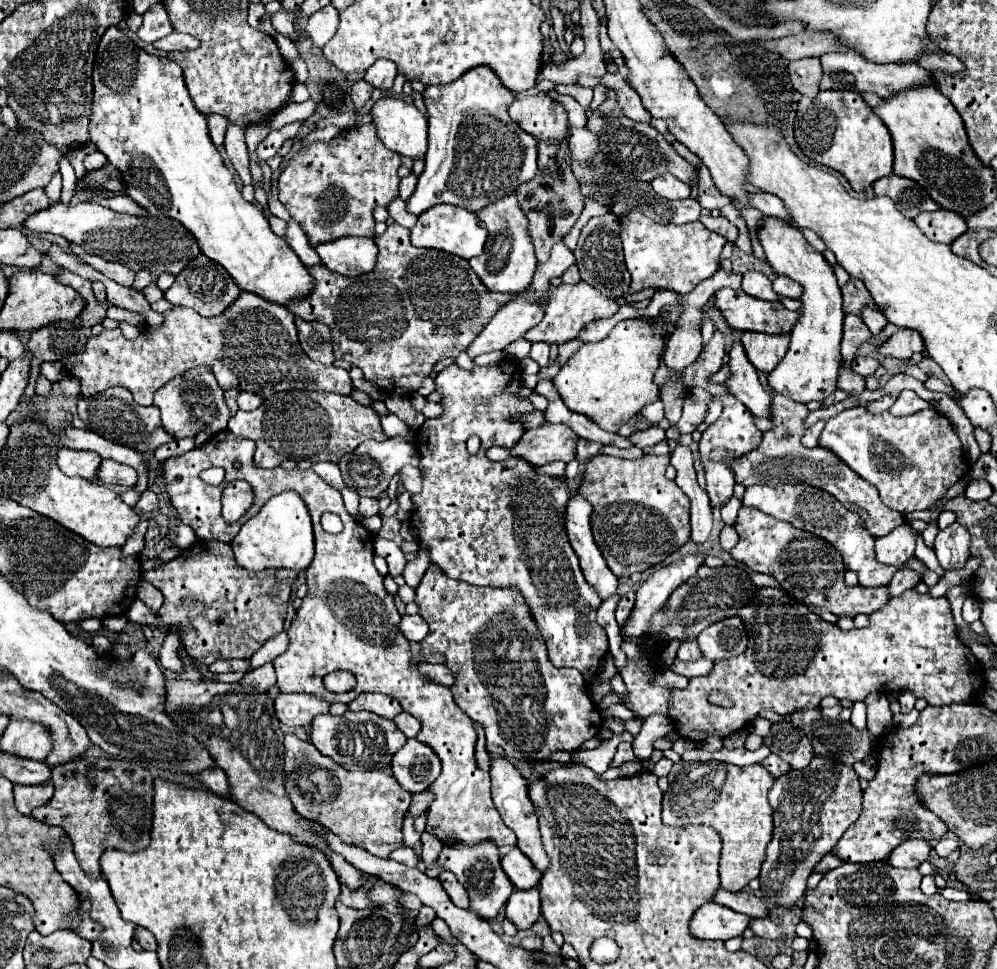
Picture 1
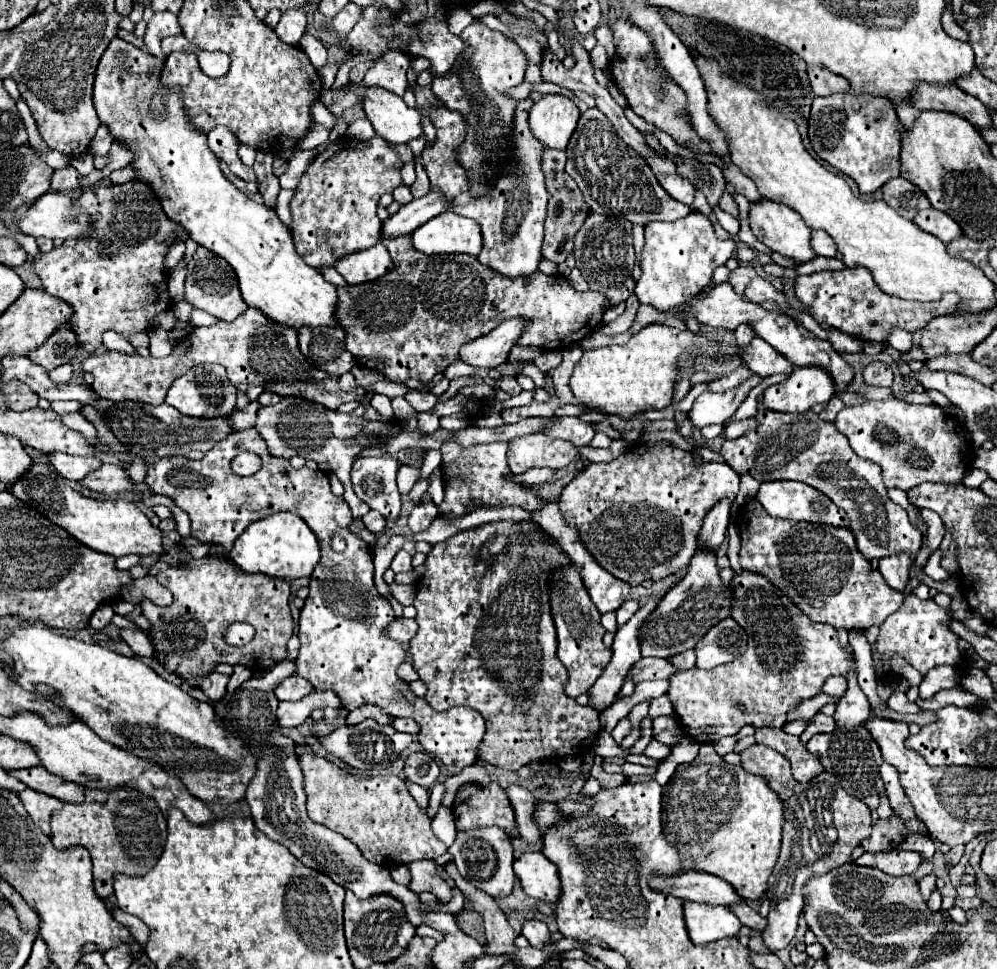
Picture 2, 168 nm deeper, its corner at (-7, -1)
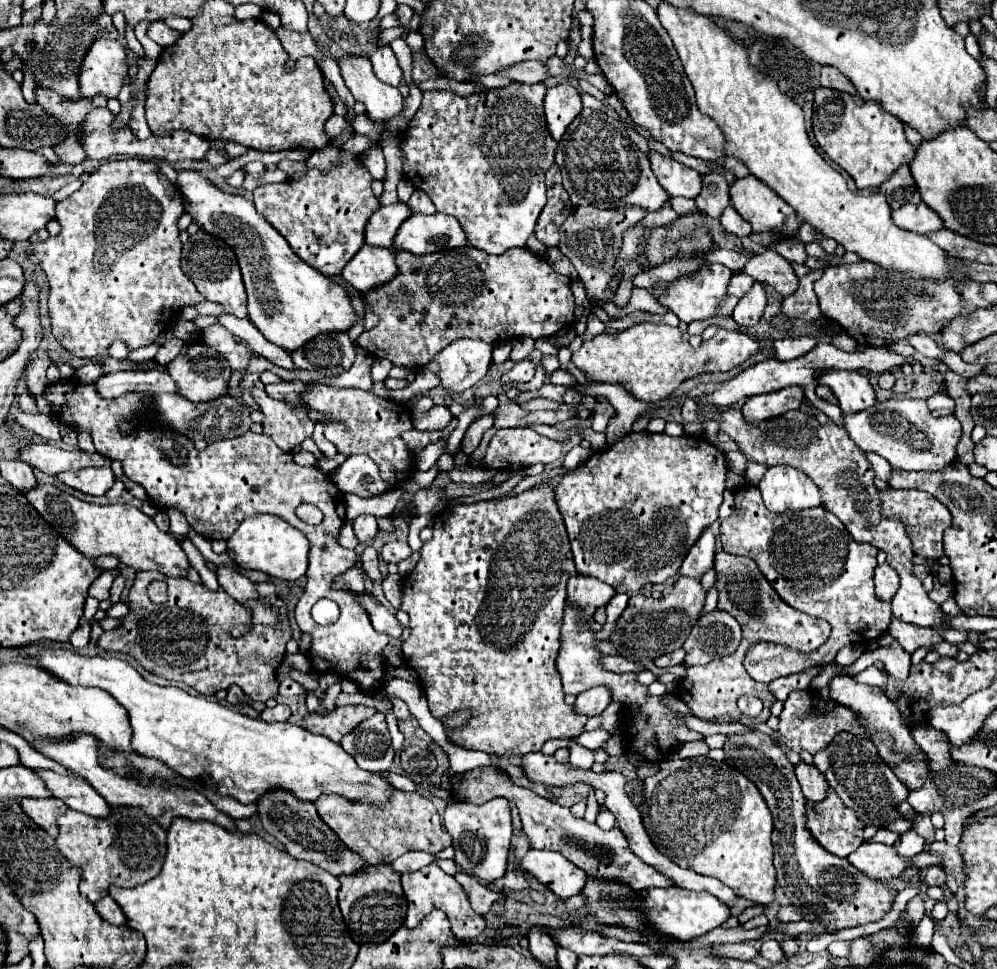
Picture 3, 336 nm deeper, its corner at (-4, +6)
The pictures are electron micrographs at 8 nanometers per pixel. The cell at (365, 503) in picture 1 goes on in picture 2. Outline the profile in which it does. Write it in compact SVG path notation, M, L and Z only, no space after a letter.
M369 511L365 517L363 517L363 523L365 523L365 527L371 531L371 533L381 533L383 529L385 529L385 519L381 517L381 513L377 513L377 511Z

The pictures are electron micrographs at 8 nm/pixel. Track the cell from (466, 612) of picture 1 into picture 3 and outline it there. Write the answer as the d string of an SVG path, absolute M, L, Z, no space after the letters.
M542 484L540 488L530 488L526 492L520 492L516 496L500 498L500 500L480 500L474 504L460 504L460 506L448 506L442 512L434 516L434 536L424 542L420 550L420 560L416 568L402 578L402 604L400 608L410 616L410 638L402 644L404 664L408 664L416 676L418 682L428 698L430 712L436 720L444 722L450 714L456 710L470 710L470 720L458 734L452 734L456 744L466 746L466 750L480 750L486 754L498 754L498 756L516 756L516 754L528 754L538 752L546 740L552 738L572 738L578 736L586 724L586 716L580 716L564 702L564 692L560 686L560 674L556 670L556 656L560 650L560 628L566 608L566 582L570 576L576 574L572 550L568 542L568 534L556 504L556 492L548 484Z

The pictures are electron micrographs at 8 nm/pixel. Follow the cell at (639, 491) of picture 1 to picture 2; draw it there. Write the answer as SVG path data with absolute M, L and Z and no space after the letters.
M635 444L635 449L628 449L627 453L623 453L621 457L613 459L611 463L591 463L587 465L561 493L561 499L559 499L559 507L561 511L565 513L565 519L571 521L571 525L577 525L579 533L581 533L581 541L585 543L585 547L593 553L593 557L599 561L599 565L603 569L607 569L611 575L615 575L617 579L621 581L627 581L629 585L639 585L643 579L653 579L653 581L659 581L675 571L679 571L681 567L689 565L693 553L697 551L697 537L699 537L699 531L701 531L701 525L703 525L703 519L707 515L707 511L723 497L729 497L729 499L735 499L739 491L739 475L727 465L727 463L703 463L701 467L693 467L693 455L683 451L683 449L677 449L677 447L648 447L644 444Z

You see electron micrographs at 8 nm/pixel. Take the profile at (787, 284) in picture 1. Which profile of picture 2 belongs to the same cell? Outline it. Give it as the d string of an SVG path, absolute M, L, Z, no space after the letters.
M845 267L841 271L835 271L835 275L831 271L799 275L797 279L793 279L793 291L797 301L809 309L817 323L825 323L849 335L857 335L863 341L887 341L887 335L895 325L907 331L923 329L933 317L951 313L959 303L959 297L955 293L947 293L941 301L935 303L889 297L877 287L871 273L863 267Z

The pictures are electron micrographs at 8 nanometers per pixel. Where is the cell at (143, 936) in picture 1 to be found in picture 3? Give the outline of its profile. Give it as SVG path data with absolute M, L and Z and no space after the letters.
M104 896L102 900L98 900L96 904L94 904L94 908L96 908L96 912L106 920L106 922L110 922L110 924L126 924L126 916L124 916L124 912L120 910L120 906L110 898L110 896Z

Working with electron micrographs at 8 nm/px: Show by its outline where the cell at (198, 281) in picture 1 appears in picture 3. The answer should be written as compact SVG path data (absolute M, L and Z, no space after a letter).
M198 230L196 234L192 234L182 248L182 270L196 284L198 292L206 300L222 304L224 310L228 314L234 314L236 318L248 316L248 312L246 312L246 290L244 290L242 274L240 274L240 266L238 266L234 250L224 240L212 236L204 230Z

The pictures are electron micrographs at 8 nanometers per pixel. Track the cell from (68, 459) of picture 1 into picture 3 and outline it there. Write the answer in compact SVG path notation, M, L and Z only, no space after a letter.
M28 444L18 450L18 460L46 474L60 474L66 470L78 470L86 466L110 466L112 464L110 458L98 452L86 454L82 450L62 450L54 444Z

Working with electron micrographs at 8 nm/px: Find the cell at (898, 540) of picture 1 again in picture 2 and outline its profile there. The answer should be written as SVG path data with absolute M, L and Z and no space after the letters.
M895 553L889 557L881 557L879 571L881 571L883 579L887 581L887 585L891 585L897 591L903 591L907 579L909 579L911 565L913 565L913 561L909 561L909 557L905 557L905 553Z

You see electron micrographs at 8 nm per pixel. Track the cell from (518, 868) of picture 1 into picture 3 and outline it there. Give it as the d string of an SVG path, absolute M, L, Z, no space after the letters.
M528 850L528 854L522 858L522 868L538 878L544 886L548 886L556 896L560 898L572 898L582 892L582 886L586 884L588 874L568 862L560 852L548 852L548 850Z

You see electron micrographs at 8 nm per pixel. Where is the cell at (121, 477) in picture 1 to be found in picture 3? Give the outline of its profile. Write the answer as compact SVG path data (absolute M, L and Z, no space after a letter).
M110 466L104 468L82 468L76 472L62 472L56 476L58 482L80 490L84 494L90 496L104 496L112 484L114 484L114 474L110 470Z

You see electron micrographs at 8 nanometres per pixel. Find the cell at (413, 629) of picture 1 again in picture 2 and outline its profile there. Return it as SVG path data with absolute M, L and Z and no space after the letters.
M399 617L395 619L391 625L391 629L387 631L391 639L397 639L401 643L409 643L413 639L413 635L417 633L417 621L415 619L405 619L405 617Z

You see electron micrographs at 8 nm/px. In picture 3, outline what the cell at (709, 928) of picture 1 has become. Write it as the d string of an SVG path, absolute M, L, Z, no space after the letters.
M668 886L668 888L642 890L638 892L638 896L646 898L646 922L650 922L650 926L654 926L658 934L666 934L668 938L682 940L682 942L698 938L718 928L730 916L730 908L708 892L690 892L676 886Z

